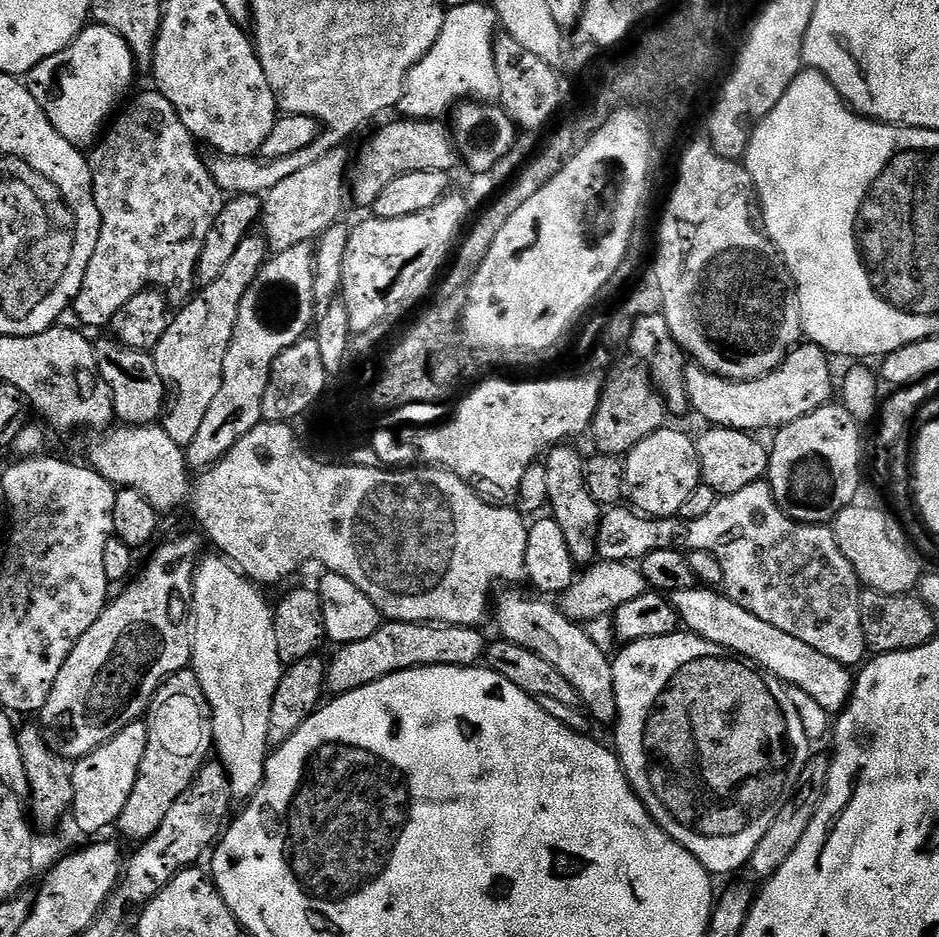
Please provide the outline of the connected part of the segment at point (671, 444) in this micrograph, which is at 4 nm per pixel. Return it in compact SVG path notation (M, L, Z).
M671 426L660 428L650 434L650 438L638 442L638 446L634 446L628 453L624 469L630 500L632 496L631 507L645 516L675 517L702 483L696 440Z

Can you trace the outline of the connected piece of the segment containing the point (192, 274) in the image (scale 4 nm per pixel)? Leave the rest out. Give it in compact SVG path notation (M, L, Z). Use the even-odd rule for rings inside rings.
M151 95L140 96L128 109L125 107L111 121L110 131L91 149L88 156L88 165L92 171L92 193L100 211L100 233L98 234L98 246L94 250L94 258L90 258L90 266L86 266L86 278L82 278L82 286L74 301L74 312L76 308L76 316L85 324L85 326L83 325L85 329L100 328L103 324L104 327L111 325L112 319L118 314L118 310L122 310L122 306L126 306L126 302L130 302L130 298L134 298L136 294L149 286L163 290L173 305L183 305L193 295L198 284L196 264L202 254L202 246L206 246L206 234L210 234L218 214L222 214L226 203L225 193L221 192L219 186L214 182L211 167L206 163L206 160L204 164L203 158L200 157L199 150L201 151L201 149L198 147L198 141L190 134L190 130L186 130L186 126L182 126L182 118L178 118L178 110L174 110L174 106L170 106L170 102L164 96Z

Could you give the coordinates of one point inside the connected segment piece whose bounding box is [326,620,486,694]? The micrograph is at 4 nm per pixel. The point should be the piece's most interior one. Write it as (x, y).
(396, 647)

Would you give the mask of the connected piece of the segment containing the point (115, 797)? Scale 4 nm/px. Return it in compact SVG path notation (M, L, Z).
M137 722L126 726L126 730L119 732L113 740L98 746L90 754L86 754L81 760L75 761L72 769L72 781L74 782L74 802L70 820L73 820L84 832L104 832L115 825L116 819L122 814L130 799L130 790L134 790L134 778L138 778L138 766L142 766L142 754L146 754L146 742L148 741L147 723Z

